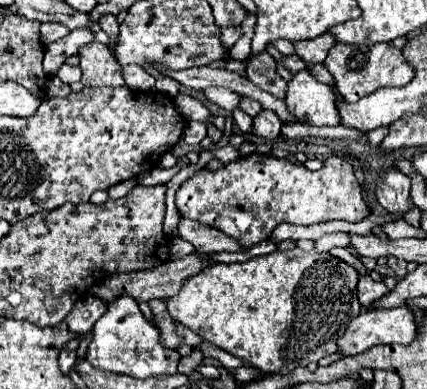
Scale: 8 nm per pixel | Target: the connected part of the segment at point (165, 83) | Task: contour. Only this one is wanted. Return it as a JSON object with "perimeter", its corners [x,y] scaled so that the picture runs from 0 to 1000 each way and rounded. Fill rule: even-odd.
{"perimeter":[[[375,195],[375,201],[365,201],[365,231],[393,242],[398,252],[407,252],[412,242],[422,242],[422,216],[412,206],[403,206],[403,201]]]}

